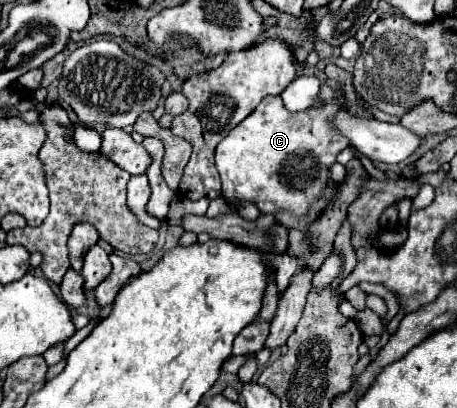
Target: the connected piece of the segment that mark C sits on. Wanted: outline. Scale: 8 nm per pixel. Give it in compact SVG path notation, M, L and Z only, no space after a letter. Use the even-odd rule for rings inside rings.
M324 85L320 97L326 101L324 107L306 109L300 113L290 113L280 97L266 97L258 109L250 113L246 121L236 125L226 139L216 147L216 169L222 177L222 195L238 201L254 201L260 213L274 213L276 209L288 209L298 217L306 215L308 207L320 197L322 189L328 185L328 167L336 161L336 153L348 147L348 139L332 129L328 119L336 115L340 103L336 101L336 91Z

